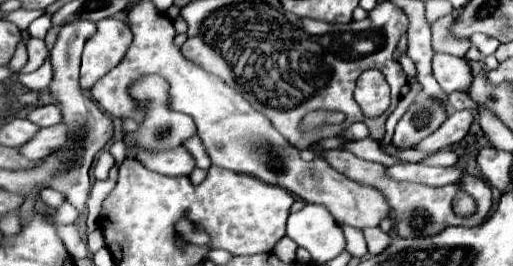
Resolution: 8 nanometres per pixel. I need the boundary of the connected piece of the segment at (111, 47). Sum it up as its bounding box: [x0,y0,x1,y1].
[81,19,133,89]

